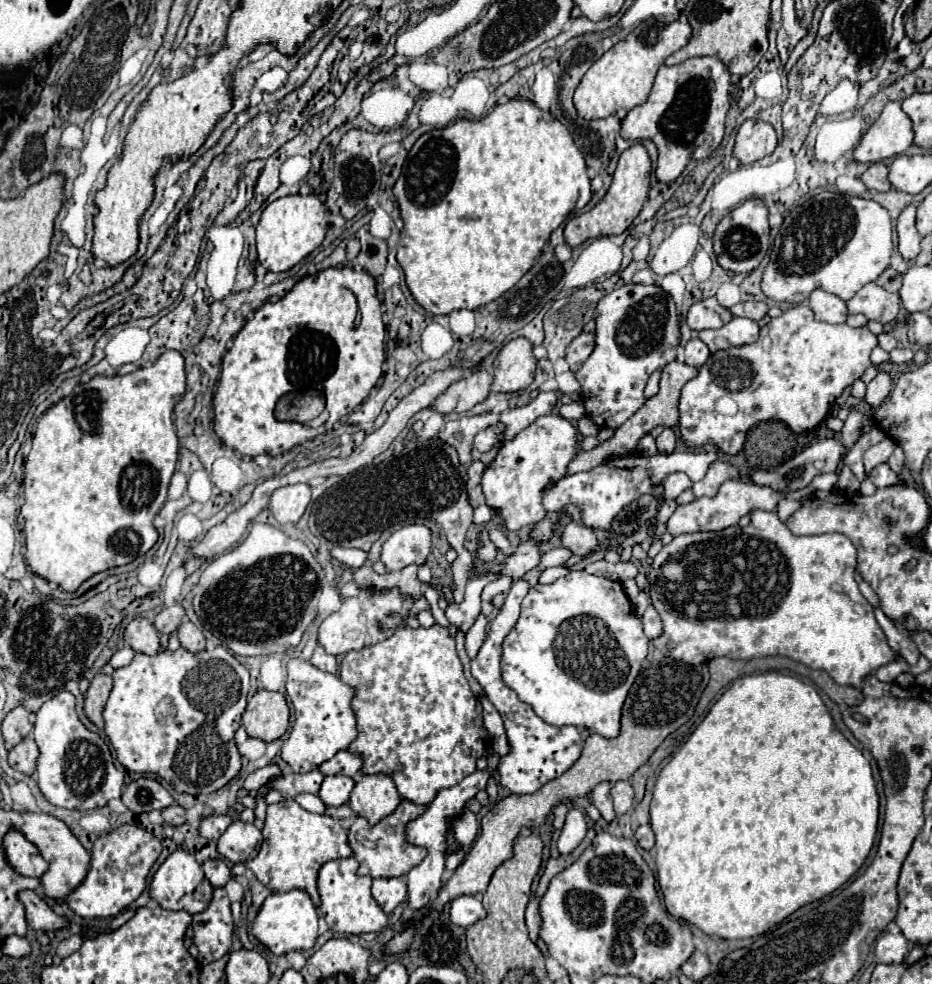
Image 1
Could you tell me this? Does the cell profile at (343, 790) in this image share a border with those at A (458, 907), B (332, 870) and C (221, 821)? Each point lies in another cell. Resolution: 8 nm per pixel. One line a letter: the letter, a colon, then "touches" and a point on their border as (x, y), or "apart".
A: apart
B: apart
C: apart

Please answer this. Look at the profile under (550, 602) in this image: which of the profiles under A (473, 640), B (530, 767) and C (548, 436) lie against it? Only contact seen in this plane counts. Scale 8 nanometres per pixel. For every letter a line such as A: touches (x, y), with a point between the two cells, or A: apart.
A: apart
B: touches (513, 689)
C: apart

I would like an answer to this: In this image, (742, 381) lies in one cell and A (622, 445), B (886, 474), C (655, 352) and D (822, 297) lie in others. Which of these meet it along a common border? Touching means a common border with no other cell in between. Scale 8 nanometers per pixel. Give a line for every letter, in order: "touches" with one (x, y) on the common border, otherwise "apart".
A: touches (680, 394)
B: apart
C: apart
D: touches (820, 320)

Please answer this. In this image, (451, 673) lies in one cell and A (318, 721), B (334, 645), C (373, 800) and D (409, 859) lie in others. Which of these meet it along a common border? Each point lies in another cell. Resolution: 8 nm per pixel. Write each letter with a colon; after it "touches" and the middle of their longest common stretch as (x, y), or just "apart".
A: touches (351, 706)
B: touches (375, 643)
C: touches (389, 776)
D: touches (414, 802)

